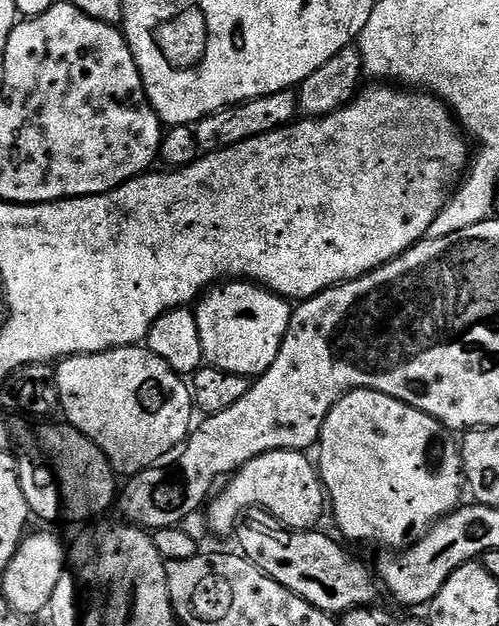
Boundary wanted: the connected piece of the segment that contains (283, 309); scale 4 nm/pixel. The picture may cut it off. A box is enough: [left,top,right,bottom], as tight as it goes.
[195,281,293,375]

